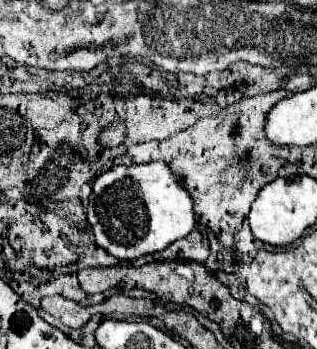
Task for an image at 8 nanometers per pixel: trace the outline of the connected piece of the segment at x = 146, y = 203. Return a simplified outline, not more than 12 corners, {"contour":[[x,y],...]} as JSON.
{"contour":[[162,161],[104,171],[86,219],[128,263],[184,239],[188,191]]}

